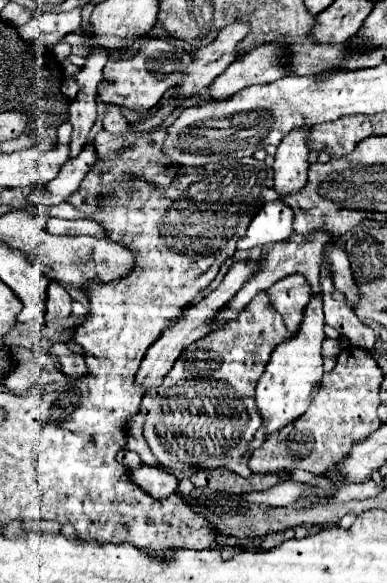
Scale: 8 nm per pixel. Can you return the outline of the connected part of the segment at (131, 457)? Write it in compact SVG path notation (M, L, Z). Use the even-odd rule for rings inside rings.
M120 450L118 456L116 456L116 460L120 460L120 464L124 464L130 472L136 470L142 464L140 458L138 458L138 454L136 452L128 452L128 450Z

